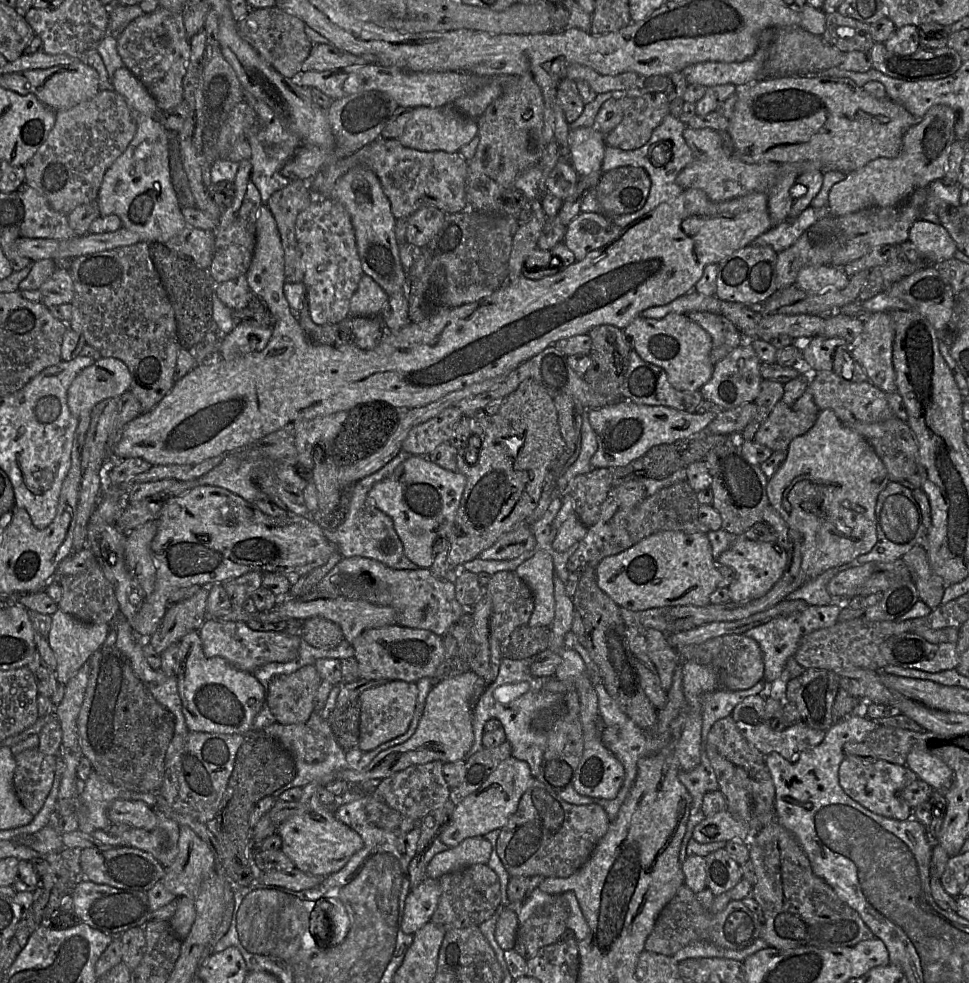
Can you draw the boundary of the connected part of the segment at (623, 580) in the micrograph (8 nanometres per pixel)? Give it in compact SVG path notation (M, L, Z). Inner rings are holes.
M660 531L617 555L602 559L596 567L596 580L599 588L619 608L631 611L674 606L706 606L710 604L710 595L718 588L721 578L718 564L712 556L710 541L704 533Z

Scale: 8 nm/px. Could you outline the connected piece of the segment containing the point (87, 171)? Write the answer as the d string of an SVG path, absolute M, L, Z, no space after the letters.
M114 89L101 90L87 101L56 111L56 120L48 137L24 165L25 183L42 194L56 211L68 215L79 205L97 201L106 171L126 150L136 131L137 113Z

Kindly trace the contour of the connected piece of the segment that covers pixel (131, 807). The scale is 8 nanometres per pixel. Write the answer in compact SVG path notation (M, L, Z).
M114 800L108 807L107 817L111 823L125 823L144 830L152 830L157 824L153 808L139 800Z

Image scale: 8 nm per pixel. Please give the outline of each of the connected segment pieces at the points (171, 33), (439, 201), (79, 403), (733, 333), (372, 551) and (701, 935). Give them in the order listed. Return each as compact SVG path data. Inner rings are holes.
M159 6L151 13L131 21L117 37L117 51L127 69L134 74L156 100L159 110L170 110L184 100L183 79L190 59L190 39L187 36L182 13L171 12Z
M382 137L349 156L330 161L309 181L309 187L317 197L326 197L336 180L357 165L366 166L379 178L396 219L408 218L419 208L426 206L437 207L446 214L460 212L469 207L466 199L468 161L458 152L424 152L404 147L398 139Z
M100 357L92 365L81 370L67 391L70 412L79 418L84 411L107 398L120 397L129 390L131 373L118 358Z
M692 311L686 315L711 336L710 360L714 365L744 343L742 332L724 315L707 311Z
M400 450L398 455L379 471L348 488L349 502L344 520L334 530L324 530L325 536L336 546L342 558L362 556L377 560L390 568L398 570L419 568L405 556L403 544L395 530L393 519L369 502L368 498L368 493L374 484L390 476L401 463L411 456L413 455Z
M682 885L660 913L652 933L646 940L645 950L673 957L678 951L694 942L708 942L716 946L742 950L752 945L761 935L761 922L742 900L730 900L721 912L706 910L696 894Z

